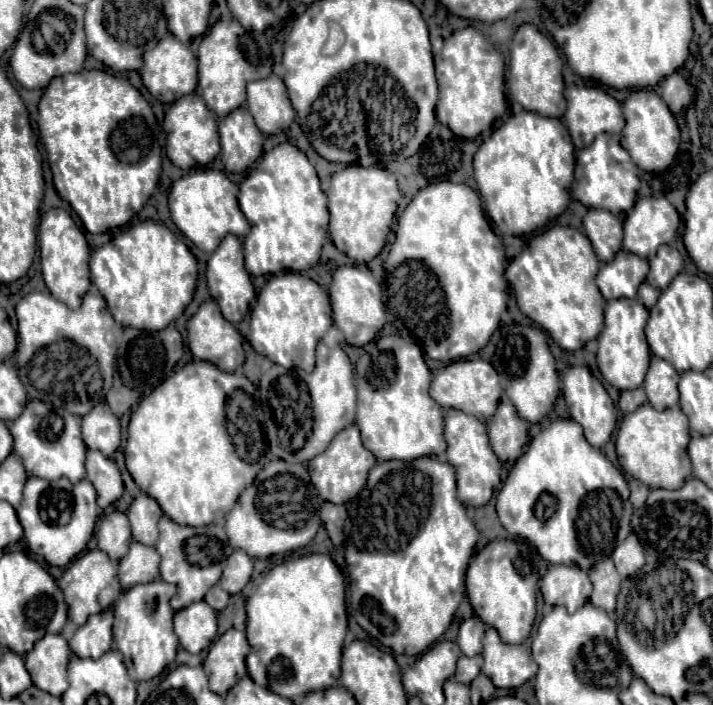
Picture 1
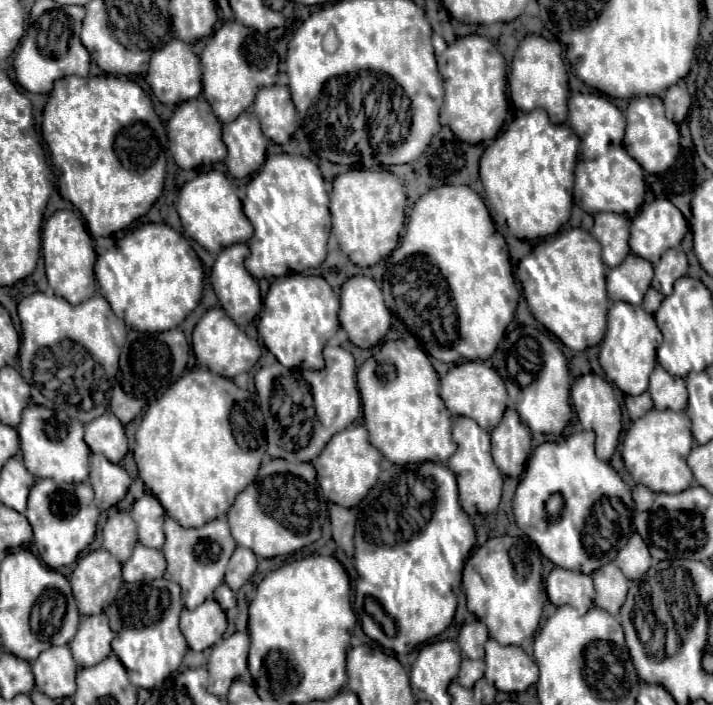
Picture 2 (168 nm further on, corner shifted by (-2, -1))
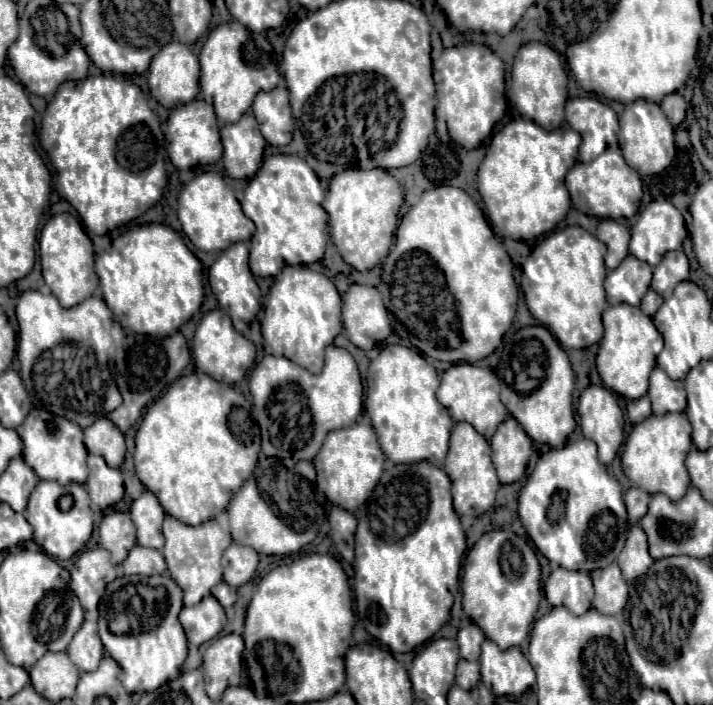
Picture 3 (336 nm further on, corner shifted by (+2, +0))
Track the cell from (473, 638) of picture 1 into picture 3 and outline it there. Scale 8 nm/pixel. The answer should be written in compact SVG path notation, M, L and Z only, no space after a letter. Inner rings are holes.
M469 624L469 626L461 628L459 636L457 636L461 658L465 658L465 660L479 660L483 640L485 640L485 634L475 624Z

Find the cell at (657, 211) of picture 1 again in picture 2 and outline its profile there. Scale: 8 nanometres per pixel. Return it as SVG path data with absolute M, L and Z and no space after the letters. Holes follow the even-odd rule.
M655 199L651 203L645 203L637 217L631 221L631 239L629 239L629 247L631 253L647 259L649 263L657 265L659 257L671 249L671 247L679 247L681 239L687 233L687 221L681 215L681 211L669 201L669 199Z

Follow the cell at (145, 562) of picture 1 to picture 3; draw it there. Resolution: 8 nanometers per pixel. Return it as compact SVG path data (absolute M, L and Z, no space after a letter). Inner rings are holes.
M135 546L127 560L121 564L123 566L123 574L131 576L131 574L141 574L141 576L153 576L153 574L163 574L165 568L165 558L161 556L159 550L153 548L145 548L145 546Z

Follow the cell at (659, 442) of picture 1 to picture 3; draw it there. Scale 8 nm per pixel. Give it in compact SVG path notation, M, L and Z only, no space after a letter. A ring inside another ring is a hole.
M665 414L665 416L649 416L641 424L633 428L625 442L625 452L621 456L625 476L641 490L649 494L665 494L673 502L685 496L691 480L685 468L685 456L691 450L691 424L687 416L681 414Z

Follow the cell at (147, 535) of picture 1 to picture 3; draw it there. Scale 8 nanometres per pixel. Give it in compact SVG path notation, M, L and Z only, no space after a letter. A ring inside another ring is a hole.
M143 492L131 506L131 518L137 526L137 542L139 546L161 550L165 538L161 534L161 524L165 512L153 492Z

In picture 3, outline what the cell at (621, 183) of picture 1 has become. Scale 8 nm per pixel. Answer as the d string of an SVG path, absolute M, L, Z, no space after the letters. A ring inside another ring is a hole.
M607 150L589 164L577 162L567 172L567 188L571 192L571 204L583 214L597 218L633 218L639 210L639 200L643 196L643 184L639 174L627 166L619 152Z

